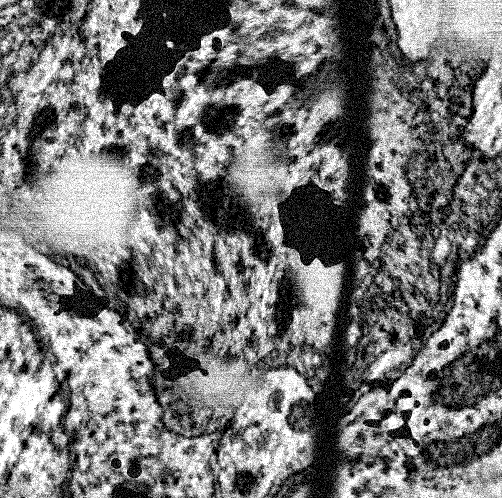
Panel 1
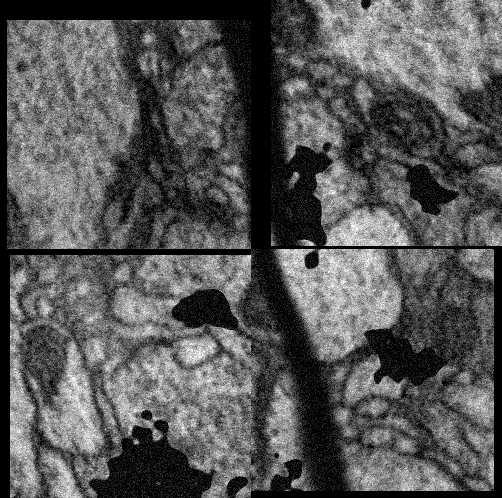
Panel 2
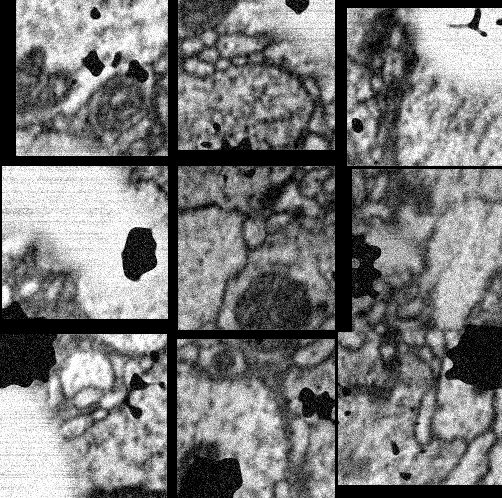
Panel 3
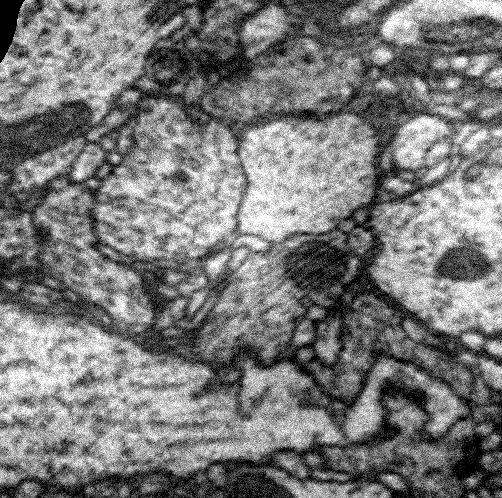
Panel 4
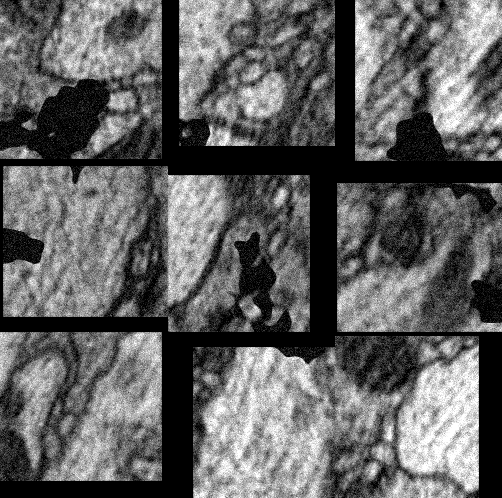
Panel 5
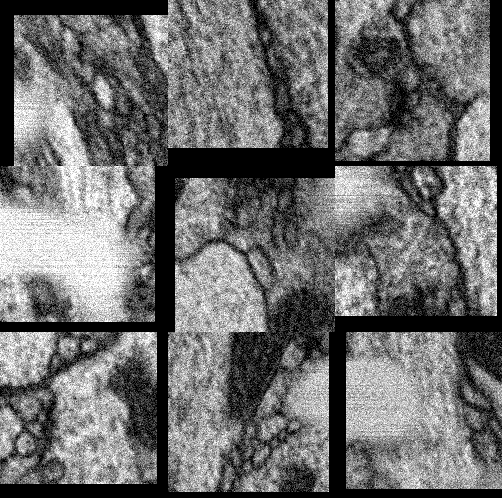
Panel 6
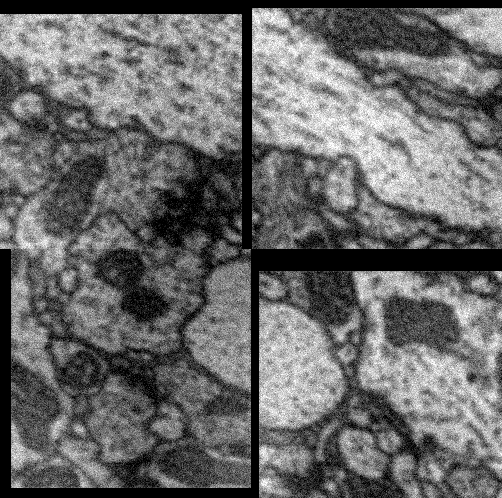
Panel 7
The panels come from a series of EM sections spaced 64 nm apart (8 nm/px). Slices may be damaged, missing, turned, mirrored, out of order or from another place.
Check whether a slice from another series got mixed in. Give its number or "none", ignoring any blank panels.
1

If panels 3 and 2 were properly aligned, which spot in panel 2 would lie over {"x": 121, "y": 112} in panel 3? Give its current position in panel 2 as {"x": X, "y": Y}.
{"x": 402, "y": 127}

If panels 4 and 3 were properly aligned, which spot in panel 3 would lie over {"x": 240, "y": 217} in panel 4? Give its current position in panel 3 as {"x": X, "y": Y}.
{"x": 225, "y": 209}

